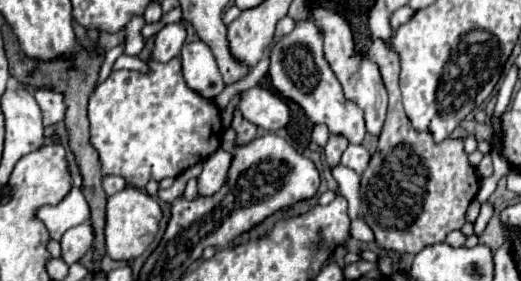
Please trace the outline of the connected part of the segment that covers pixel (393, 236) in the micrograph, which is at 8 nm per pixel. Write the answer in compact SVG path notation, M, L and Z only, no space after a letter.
M376 38L368 56L380 68L390 104L378 148L362 174L362 218L374 230L380 248L400 254L418 254L430 244L444 242L448 232L464 226L466 210L480 190L480 178L468 162L464 138L448 136L442 142L434 142L432 134L412 128L400 102L400 56L394 50L392 40L386 42Z

